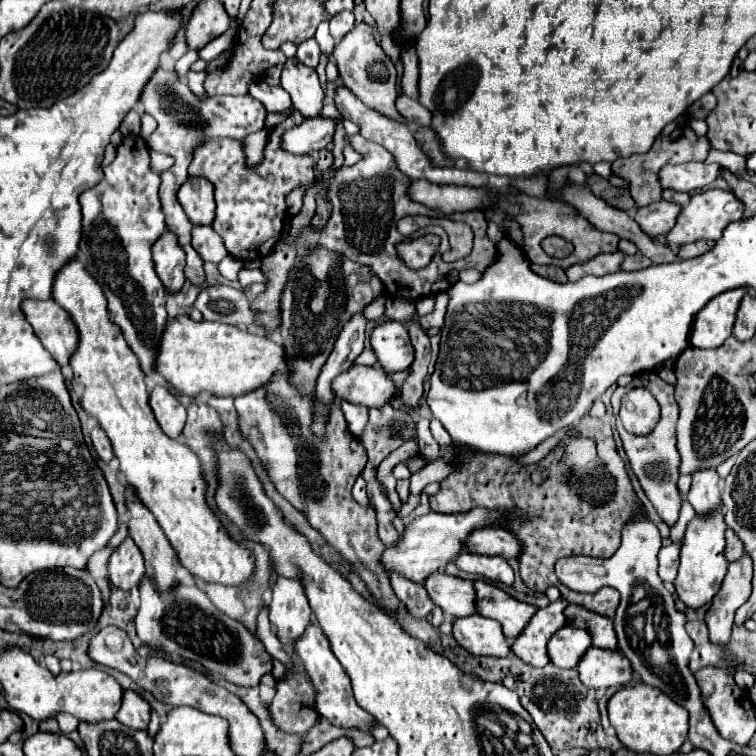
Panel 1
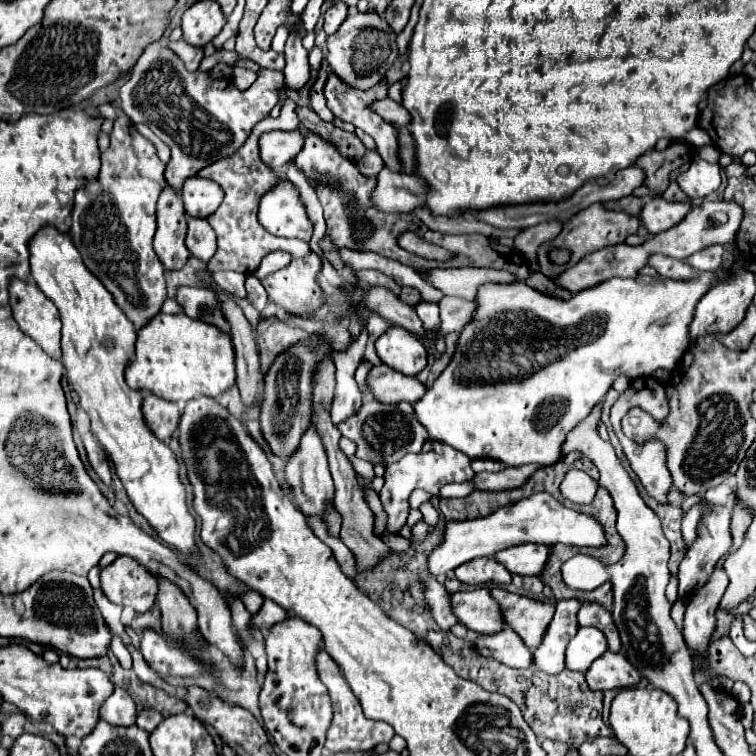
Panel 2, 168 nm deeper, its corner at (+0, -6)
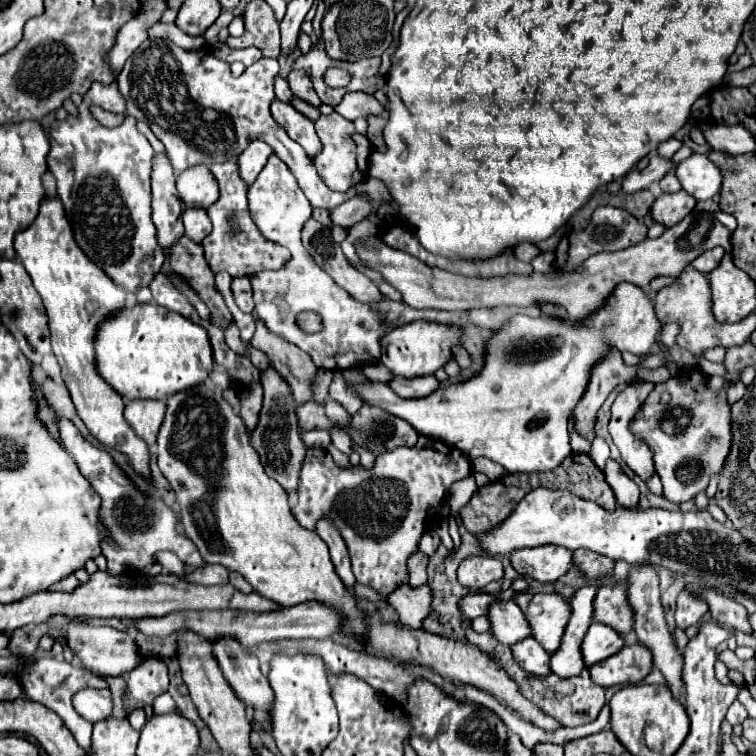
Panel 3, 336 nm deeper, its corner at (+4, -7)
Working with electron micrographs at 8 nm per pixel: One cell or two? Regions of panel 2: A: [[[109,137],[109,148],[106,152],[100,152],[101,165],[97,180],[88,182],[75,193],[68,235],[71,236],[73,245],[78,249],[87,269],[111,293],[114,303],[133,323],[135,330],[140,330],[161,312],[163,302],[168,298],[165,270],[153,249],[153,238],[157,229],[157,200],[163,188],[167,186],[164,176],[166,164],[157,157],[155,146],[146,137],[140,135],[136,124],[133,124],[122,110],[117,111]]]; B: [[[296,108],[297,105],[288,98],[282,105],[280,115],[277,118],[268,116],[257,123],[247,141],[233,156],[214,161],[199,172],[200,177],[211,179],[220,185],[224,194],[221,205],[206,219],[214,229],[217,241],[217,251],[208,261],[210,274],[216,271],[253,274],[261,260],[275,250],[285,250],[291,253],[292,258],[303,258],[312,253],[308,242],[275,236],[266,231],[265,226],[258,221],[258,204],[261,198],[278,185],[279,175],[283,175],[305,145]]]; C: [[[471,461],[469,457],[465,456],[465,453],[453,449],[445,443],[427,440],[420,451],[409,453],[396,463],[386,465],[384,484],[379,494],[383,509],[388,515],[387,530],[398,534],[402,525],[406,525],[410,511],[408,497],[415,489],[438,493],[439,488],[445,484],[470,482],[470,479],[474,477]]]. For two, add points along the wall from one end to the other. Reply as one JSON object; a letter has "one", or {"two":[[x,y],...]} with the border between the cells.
{"A":"one","B":{"two":[[298,129],[269,130],[263,132],[258,139],[257,148],[260,158],[278,175]]},"C":"one"}

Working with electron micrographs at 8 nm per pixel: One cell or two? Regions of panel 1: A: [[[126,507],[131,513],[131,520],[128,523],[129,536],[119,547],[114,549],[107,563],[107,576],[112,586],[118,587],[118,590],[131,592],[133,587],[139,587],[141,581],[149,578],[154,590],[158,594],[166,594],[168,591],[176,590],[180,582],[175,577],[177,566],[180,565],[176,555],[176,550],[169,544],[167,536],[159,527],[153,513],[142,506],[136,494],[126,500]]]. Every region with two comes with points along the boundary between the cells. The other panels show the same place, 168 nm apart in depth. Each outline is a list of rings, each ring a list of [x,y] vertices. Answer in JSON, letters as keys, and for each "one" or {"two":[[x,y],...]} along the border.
{"A":{"two":[[129,535],[141,553],[145,567],[145,576]]}}

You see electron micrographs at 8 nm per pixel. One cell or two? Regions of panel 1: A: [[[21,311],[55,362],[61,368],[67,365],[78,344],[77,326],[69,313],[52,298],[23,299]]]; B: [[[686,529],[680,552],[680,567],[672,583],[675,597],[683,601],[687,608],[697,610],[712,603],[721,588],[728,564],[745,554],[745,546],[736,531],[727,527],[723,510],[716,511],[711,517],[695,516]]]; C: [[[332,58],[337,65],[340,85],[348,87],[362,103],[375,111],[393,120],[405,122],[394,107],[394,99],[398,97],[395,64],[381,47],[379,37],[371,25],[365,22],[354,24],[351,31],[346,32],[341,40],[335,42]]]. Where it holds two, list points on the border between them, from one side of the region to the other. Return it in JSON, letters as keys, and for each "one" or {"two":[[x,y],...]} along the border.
{"A":"one","B":{"two":[[727,527],[723,534],[725,540],[723,553],[729,562]]},"C":"one"}

